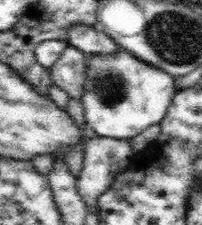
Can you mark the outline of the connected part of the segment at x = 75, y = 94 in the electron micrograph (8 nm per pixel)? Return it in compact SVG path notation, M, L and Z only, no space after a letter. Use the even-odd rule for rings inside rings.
M70 45L49 71L51 81L70 95L70 98L81 101L86 81L86 57L83 51Z

